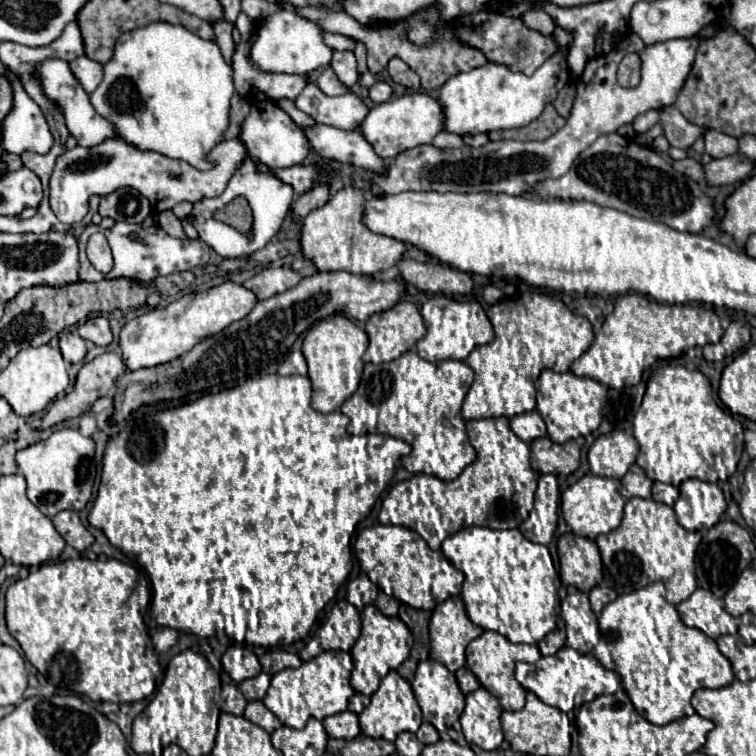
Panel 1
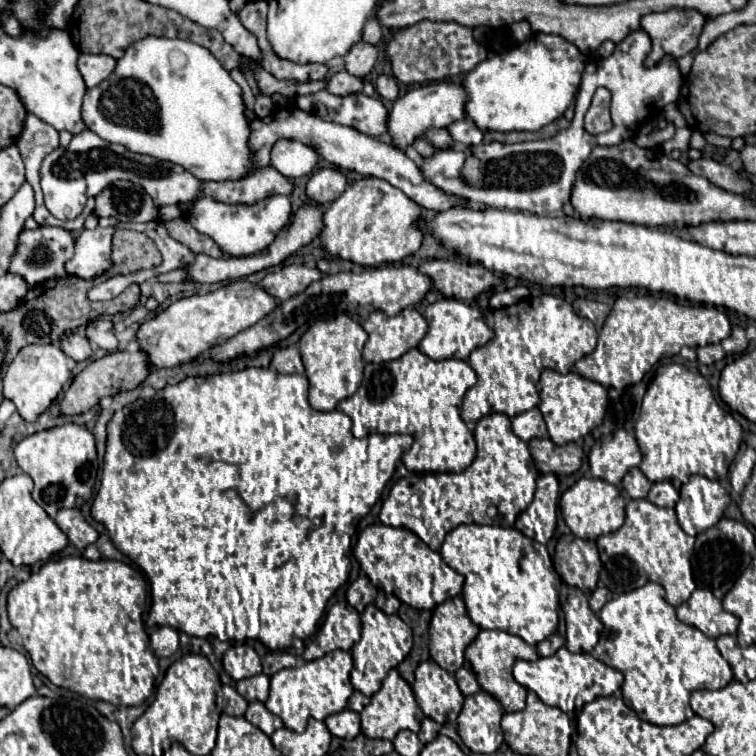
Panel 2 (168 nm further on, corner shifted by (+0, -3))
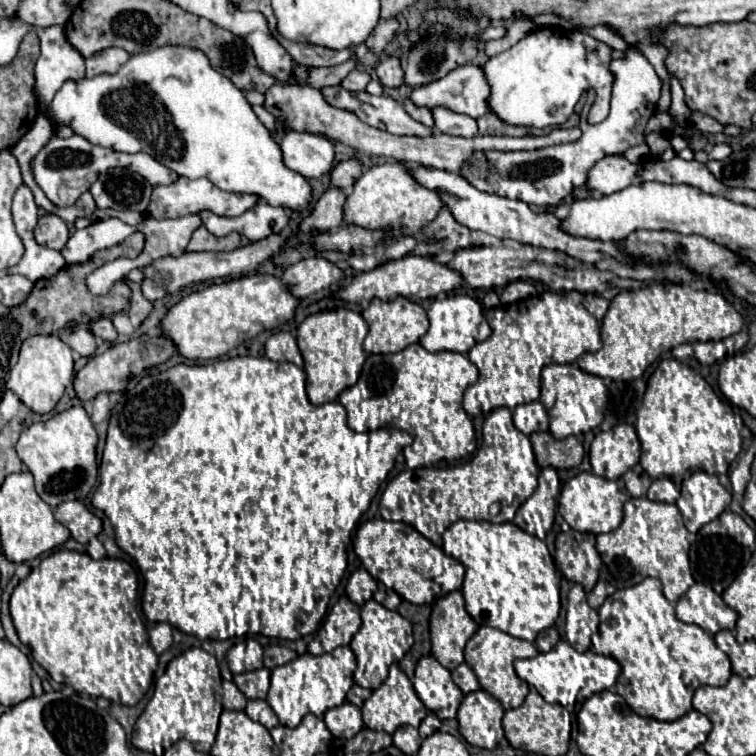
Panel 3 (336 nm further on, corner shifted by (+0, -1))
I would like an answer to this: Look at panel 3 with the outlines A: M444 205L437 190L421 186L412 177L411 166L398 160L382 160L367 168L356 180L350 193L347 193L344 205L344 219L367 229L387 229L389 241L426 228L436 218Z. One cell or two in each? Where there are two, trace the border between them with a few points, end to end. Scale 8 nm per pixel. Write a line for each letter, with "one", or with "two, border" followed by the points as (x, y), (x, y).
A: one

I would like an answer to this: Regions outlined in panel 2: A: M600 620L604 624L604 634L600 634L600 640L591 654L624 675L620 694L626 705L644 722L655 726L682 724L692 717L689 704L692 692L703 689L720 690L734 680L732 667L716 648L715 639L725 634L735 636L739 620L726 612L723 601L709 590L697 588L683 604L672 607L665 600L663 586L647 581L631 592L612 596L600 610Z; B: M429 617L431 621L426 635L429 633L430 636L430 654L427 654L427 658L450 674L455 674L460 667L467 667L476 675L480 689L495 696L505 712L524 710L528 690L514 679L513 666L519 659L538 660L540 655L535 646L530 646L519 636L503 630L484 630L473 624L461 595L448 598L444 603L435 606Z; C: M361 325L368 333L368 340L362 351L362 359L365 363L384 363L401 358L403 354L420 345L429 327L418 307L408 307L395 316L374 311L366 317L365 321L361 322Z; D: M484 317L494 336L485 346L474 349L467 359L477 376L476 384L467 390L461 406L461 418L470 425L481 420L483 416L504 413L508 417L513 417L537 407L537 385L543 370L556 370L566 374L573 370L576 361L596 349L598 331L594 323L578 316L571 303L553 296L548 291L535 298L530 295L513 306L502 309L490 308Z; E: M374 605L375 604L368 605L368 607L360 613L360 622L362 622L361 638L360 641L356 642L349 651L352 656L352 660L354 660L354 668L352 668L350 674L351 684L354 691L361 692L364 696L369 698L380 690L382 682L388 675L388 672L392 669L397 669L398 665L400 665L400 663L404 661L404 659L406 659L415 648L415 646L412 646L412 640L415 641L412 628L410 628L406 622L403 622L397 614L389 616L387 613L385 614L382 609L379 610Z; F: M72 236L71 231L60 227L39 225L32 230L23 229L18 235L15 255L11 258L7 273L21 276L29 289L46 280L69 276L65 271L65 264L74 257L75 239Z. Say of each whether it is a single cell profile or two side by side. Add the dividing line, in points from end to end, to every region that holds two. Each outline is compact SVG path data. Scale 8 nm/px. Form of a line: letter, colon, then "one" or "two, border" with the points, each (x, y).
A: two, border (675, 607), (676, 616), (681, 621), (697, 627), (714, 639)
B: two, border (481, 629), (465, 648), (464, 665)
C: one
D: one
E: one
F: one

